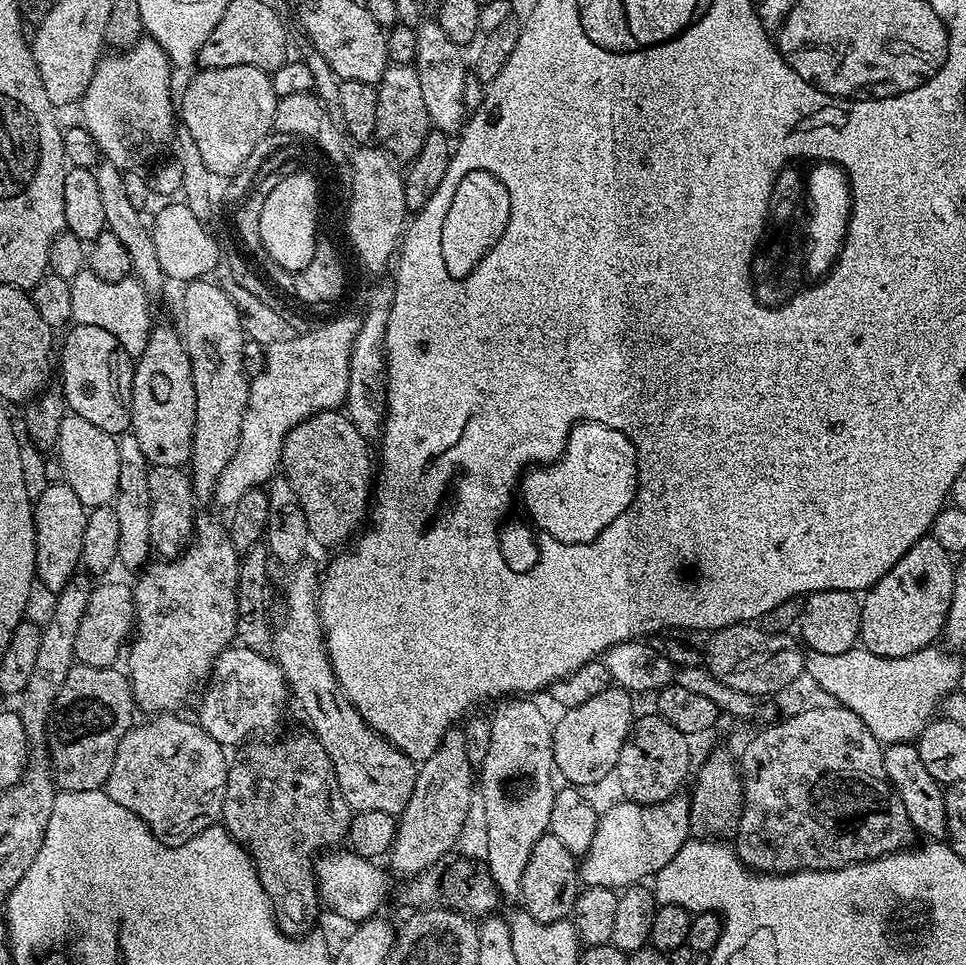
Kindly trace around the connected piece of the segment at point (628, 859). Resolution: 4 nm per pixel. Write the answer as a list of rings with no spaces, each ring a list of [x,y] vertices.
[[[684,794],[671,796],[661,804],[633,804],[619,802],[596,821],[594,842],[579,861],[581,881],[587,886],[604,886],[623,890],[655,877],[682,850],[690,838],[689,797]]]

